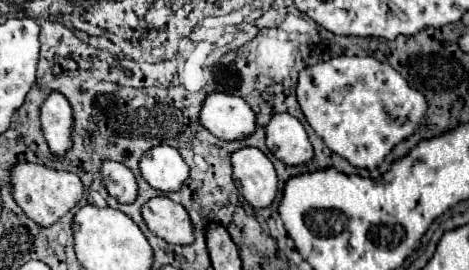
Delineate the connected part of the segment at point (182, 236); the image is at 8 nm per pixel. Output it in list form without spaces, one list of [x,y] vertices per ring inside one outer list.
[[[168,196],[150,198],[142,206],[142,216],[150,232],[170,244],[190,244],[194,240],[188,212]]]

